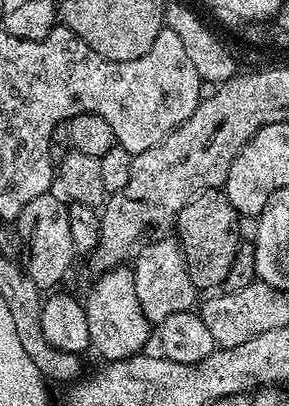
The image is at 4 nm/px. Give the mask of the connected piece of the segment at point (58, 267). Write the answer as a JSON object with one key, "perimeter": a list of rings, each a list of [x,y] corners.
{"perimeter":[[[48,194],[41,198],[33,198],[29,206],[18,209],[17,212],[17,227],[25,249],[25,271],[27,277],[41,290],[58,289],[55,287],[66,278],[71,263],[77,259],[73,234],[69,234],[68,205],[56,196]]]}

